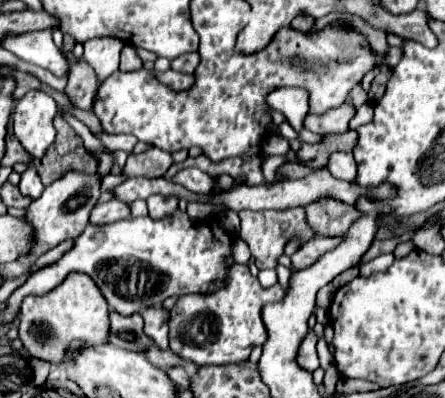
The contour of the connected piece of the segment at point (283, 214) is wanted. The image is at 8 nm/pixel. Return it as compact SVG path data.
M287 208L287 210L261 210L261 212L253 212L253 210L241 210L239 212L241 218L241 232L239 238L243 238L249 248L251 248L251 256L257 264L259 270L265 268L277 268L277 260L283 254L285 244L297 236L301 242L311 240L313 232L309 232L309 226L305 224L305 208Z

